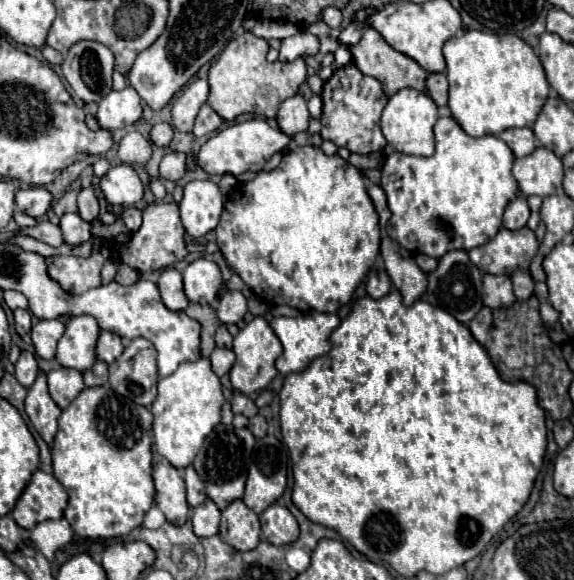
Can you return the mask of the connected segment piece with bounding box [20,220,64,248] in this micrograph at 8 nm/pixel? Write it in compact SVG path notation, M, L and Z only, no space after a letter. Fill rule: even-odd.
M44 220L44 222L36 222L34 226L26 226L26 228L20 228L20 234L24 236L32 236L36 240L42 240L46 244L50 244L52 248L60 248L64 244L62 240L62 232L56 224Z

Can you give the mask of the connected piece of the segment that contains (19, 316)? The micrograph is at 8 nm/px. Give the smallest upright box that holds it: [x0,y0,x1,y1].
[14,310,32,336]

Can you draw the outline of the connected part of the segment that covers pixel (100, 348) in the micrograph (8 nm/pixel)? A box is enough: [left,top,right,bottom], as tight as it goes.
[96,332,124,362]

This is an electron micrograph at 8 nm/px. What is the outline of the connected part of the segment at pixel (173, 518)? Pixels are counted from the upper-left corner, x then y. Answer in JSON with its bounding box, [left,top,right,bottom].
[154,460,188,526]

